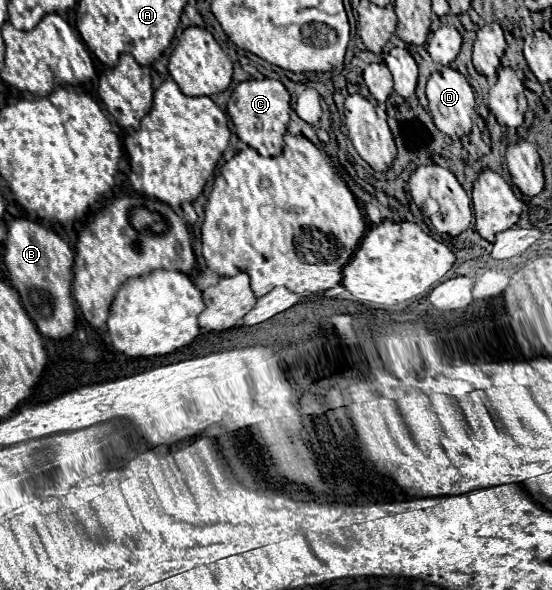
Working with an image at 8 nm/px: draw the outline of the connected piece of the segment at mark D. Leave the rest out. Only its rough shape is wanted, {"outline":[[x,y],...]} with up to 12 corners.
{"outline":[[440,67],[426,83],[432,121],[450,139],[470,133],[476,99],[462,73]]}

